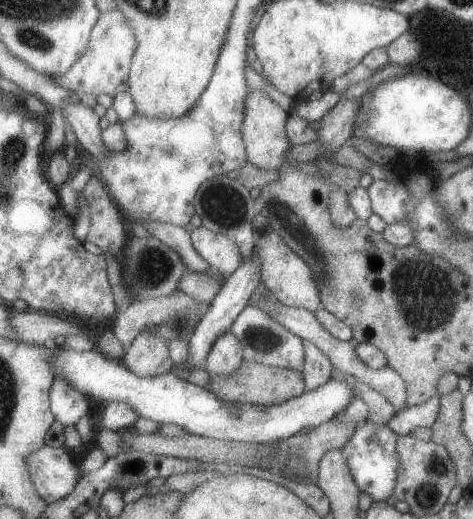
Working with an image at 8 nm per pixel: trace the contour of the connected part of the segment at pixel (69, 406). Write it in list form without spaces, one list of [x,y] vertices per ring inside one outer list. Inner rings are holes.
[[[60,376],[53,377],[49,387],[49,408],[54,419],[63,426],[74,426],[82,415],[89,416],[90,403],[90,399]]]

